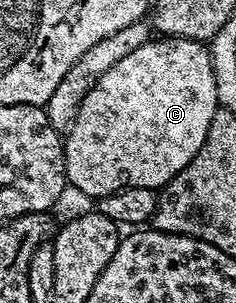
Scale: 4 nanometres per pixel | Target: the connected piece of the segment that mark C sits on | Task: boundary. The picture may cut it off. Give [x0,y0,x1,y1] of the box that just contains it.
[63,36,220,200]

